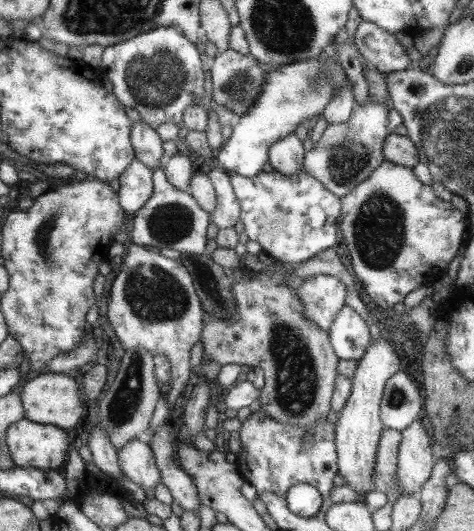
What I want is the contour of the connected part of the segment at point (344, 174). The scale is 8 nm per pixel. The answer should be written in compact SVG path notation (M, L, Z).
M369 97L369 101L365 105L357 104L354 107L351 118L346 123L329 125L325 129L325 132L314 145L314 148L305 154L304 170L309 175L315 176L335 196L343 198L345 195L349 195L350 191L356 190L361 183L371 178L373 171L386 160L384 158L384 145L390 132L388 130L388 114L390 109L391 100L388 103L376 103Z

